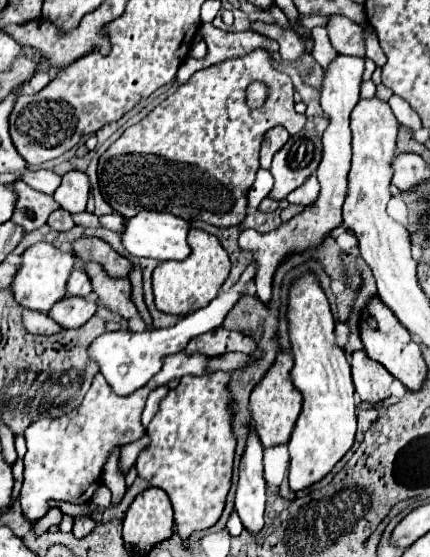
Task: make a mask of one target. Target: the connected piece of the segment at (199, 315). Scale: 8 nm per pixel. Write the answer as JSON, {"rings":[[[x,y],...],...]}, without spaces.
{"rings":[[[251,262],[241,278],[237,280],[237,284],[233,288],[229,288],[227,292],[219,292],[219,296],[205,308],[201,310],[195,310],[187,316],[183,316],[175,326],[171,328],[161,328],[161,330],[145,330],[145,332],[125,332],[125,330],[119,330],[119,332],[107,332],[103,334],[101,338],[97,338],[91,346],[89,346],[89,352],[91,352],[91,358],[99,364],[101,368],[101,374],[105,376],[107,384],[111,386],[111,390],[117,394],[117,396],[127,396],[127,394],[133,394],[137,388],[145,386],[163,366],[163,358],[165,356],[171,356],[171,354],[177,354],[181,350],[185,350],[185,346],[189,344],[191,338],[199,336],[199,334],[205,334],[205,332],[211,332],[215,328],[221,326],[221,322],[225,320],[227,312],[237,304],[239,298],[245,296],[245,288],[247,284],[255,278],[255,262]]]}

